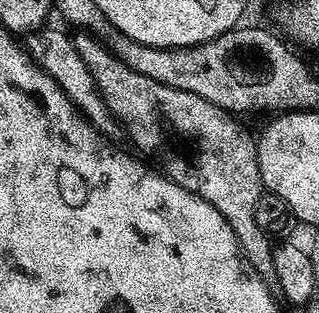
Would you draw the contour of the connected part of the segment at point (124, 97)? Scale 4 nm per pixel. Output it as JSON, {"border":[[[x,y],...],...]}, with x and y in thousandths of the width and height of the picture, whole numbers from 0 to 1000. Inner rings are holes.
{"border":[[[248,99],[232,109],[229,128],[241,176],[254,176],[273,224],[292,240],[301,281],[323,323],[332,326],[339,351],[357,371],[364,361],[398,396],[398,419],[436,473],[448,476],[461,463],[461,387],[524,387],[524,412],[539,425],[539,438],[524,450],[524,489],[536,505],[524,514],[524,540],[517,537],[520,562],[555,581],[558,591],[577,591],[596,617],[614,617],[630,636],[643,636],[668,661],[680,661],[680,674],[693,674],[693,687],[705,687],[705,712],[718,712],[718,725],[730,725],[730,751],[743,751],[749,802],[762,812],[765,827],[787,843],[793,866],[806,866],[806,879],[818,879],[824,901],[853,930],[871,927],[868,866],[856,853],[856,815],[862,812],[856,770],[831,738],[818,738],[818,725],[806,725],[806,636],[831,607],[806,521],[803,441],[784,438],[755,403],[743,399],[740,377],[715,351],[630,316],[630,304],[605,304],[592,291],[564,284],[527,284],[505,262],[417,227],[401,208],[379,201],[379,188],[367,188],[329,137],[295,109]],[[583,412],[636,415],[614,431],[611,450],[596,450],[592,441],[571,438],[571,425]]]}

